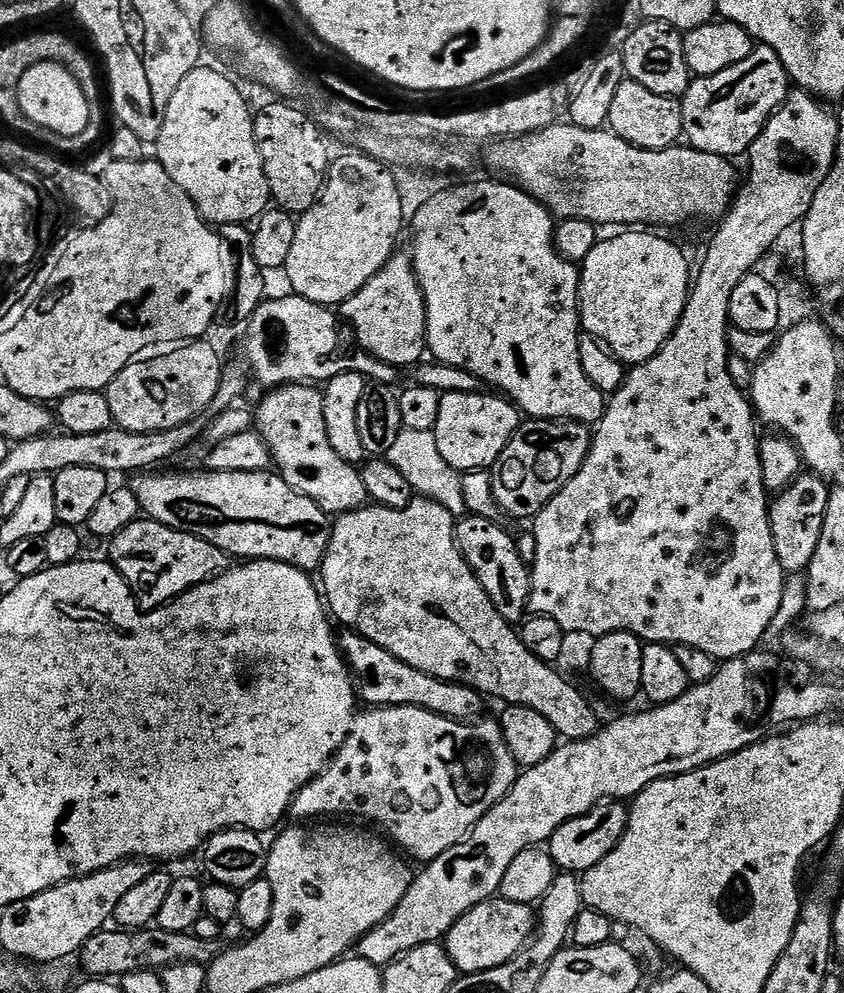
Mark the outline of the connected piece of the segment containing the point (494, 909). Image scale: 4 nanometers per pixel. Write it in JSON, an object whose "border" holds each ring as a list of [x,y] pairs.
{"border":[[[503,898],[487,900],[471,908],[458,918],[458,922],[454,922],[446,937],[448,957],[460,974],[494,970],[510,962],[519,952],[525,951],[526,945],[533,939],[537,924],[538,916],[533,905],[510,902]]]}

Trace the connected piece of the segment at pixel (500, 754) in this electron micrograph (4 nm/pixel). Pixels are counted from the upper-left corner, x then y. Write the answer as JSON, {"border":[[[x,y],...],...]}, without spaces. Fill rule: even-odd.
{"border":[[[372,706],[364,711],[357,715],[346,742],[336,751],[327,768],[310,781],[305,788],[301,788],[298,795],[292,799],[290,812],[293,817],[296,815],[300,819],[297,821],[311,821],[308,820],[311,816],[365,816],[368,820],[377,820],[405,848],[403,851],[413,861],[416,859],[421,860],[420,862],[427,862],[446,854],[446,850],[450,850],[455,844],[460,843],[471,832],[473,826],[514,786],[518,775],[518,765],[514,754],[510,752],[510,746],[506,744],[506,738],[499,723],[495,719],[484,720],[485,718],[480,718],[475,722],[451,720],[445,716],[434,714],[430,710],[422,710],[414,706],[394,706],[393,708]]]}

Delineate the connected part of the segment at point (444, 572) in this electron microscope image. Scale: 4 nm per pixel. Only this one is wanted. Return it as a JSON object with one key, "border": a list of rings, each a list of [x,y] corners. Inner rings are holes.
{"border":[[[413,498],[410,506],[406,506],[402,510],[365,506],[353,512],[337,515],[332,526],[328,553],[322,565],[322,573],[324,572],[322,592],[326,597],[326,604],[331,615],[337,621],[340,619],[344,623],[343,627],[345,629],[357,632],[359,636],[364,636],[370,642],[382,646],[382,650],[386,650],[390,654],[394,654],[394,658],[414,666],[414,670],[422,670],[439,680],[463,682],[467,687],[476,689],[485,697],[497,696],[498,699],[505,700],[503,703],[508,706],[521,704],[530,710],[538,710],[538,714],[542,714],[542,718],[546,718],[546,722],[550,722],[550,726],[554,726],[557,737],[563,738],[565,741],[571,742],[590,738],[595,732],[599,732],[602,727],[602,720],[596,717],[591,702],[574,685],[567,684],[555,672],[557,669],[553,665],[534,658],[534,654],[530,654],[530,650],[526,650],[526,646],[520,641],[519,631],[509,624],[506,618],[502,618],[502,614],[498,614],[494,602],[488,597],[486,590],[480,585],[476,575],[472,573],[472,568],[464,561],[464,555],[461,554],[460,547],[456,545],[456,525],[457,521],[441,504],[423,498]]]}

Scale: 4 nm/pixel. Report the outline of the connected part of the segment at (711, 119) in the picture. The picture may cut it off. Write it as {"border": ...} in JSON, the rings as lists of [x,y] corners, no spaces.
{"border":[[[753,47],[750,58],[742,58],[738,66],[713,76],[693,79],[682,97],[684,136],[693,148],[727,156],[743,157],[758,138],[764,123],[784,103],[790,91],[788,72],[772,48]]]}

